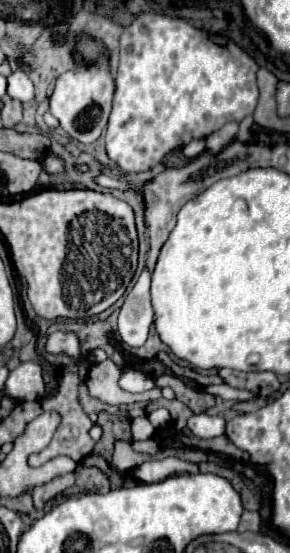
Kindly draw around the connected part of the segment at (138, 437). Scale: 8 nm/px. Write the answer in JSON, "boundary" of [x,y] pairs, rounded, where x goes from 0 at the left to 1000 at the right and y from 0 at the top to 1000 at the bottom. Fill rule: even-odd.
{"boundary":[[[472,754],[452,765],[452,783],[459,783],[459,797],[493,797],[493,794],[521,794],[528,790],[528,769],[514,765],[507,754]]]}

